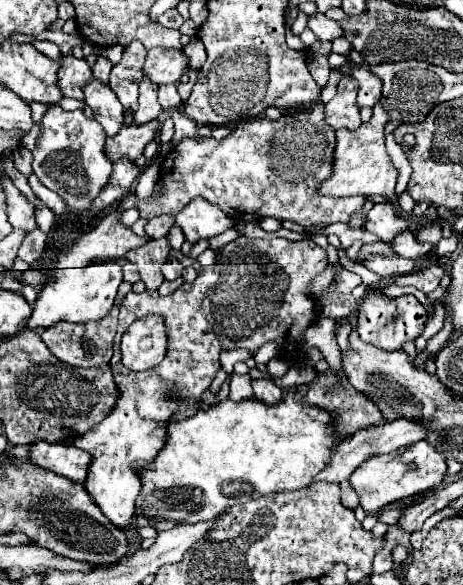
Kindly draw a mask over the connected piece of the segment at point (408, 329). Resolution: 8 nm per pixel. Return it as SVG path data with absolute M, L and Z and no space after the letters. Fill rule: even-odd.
M369 293L359 309L357 309L357 333L365 343L371 343L385 351L399 351L403 343L415 341L427 323L427 309L413 297L413 295L401 295L401 297L385 297L379 293Z

